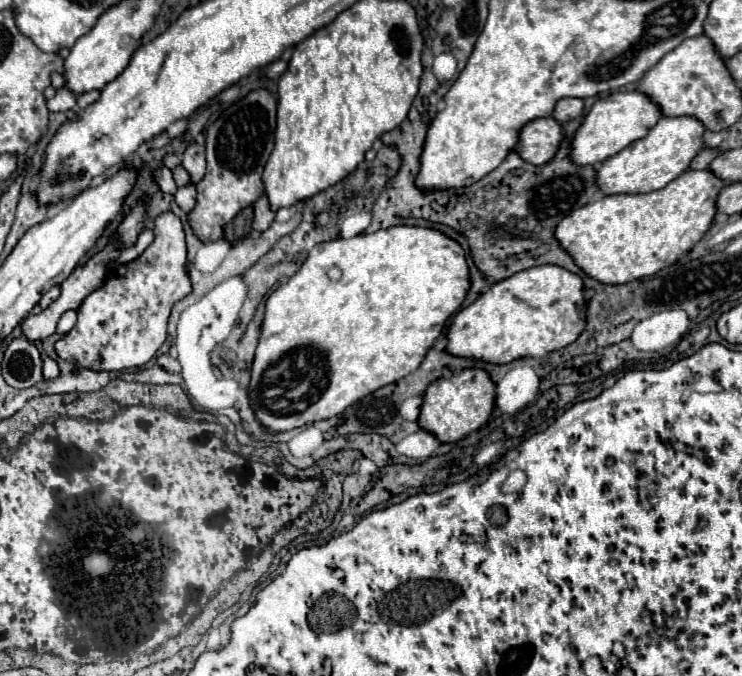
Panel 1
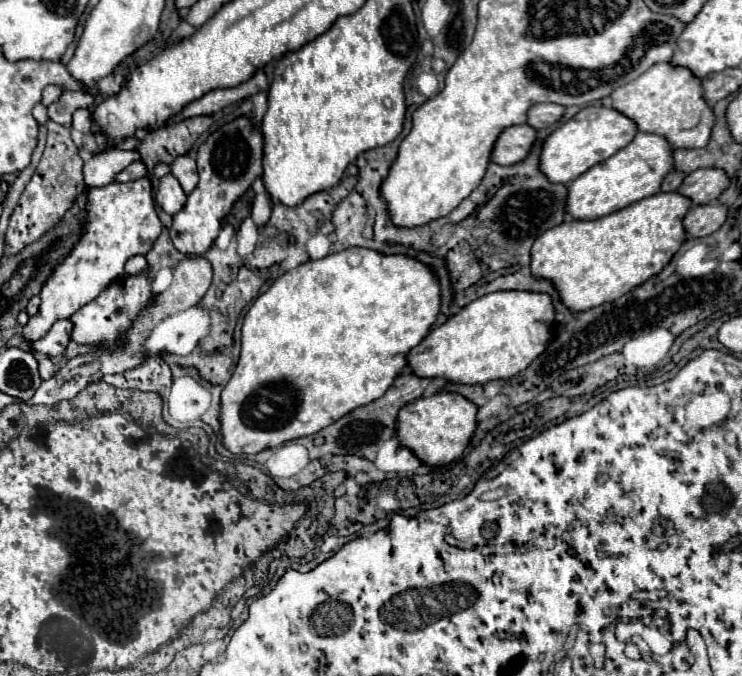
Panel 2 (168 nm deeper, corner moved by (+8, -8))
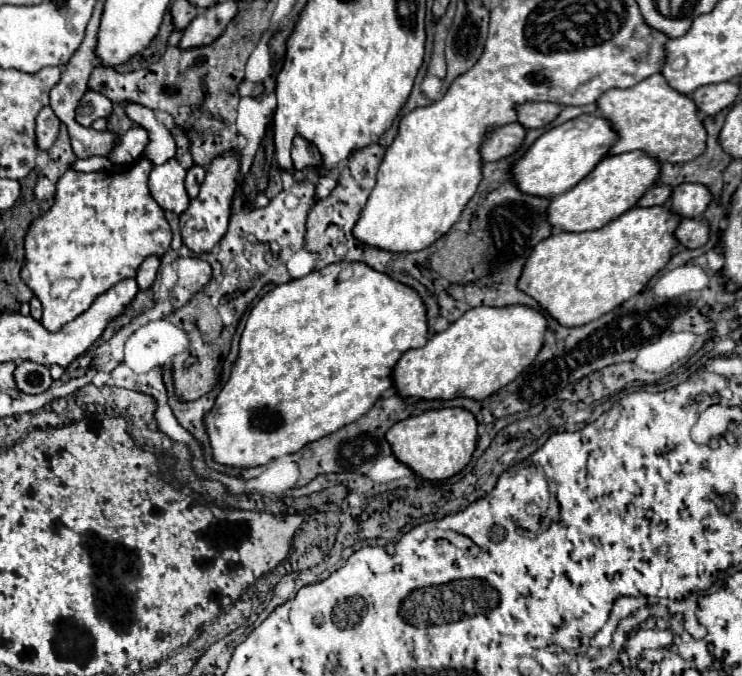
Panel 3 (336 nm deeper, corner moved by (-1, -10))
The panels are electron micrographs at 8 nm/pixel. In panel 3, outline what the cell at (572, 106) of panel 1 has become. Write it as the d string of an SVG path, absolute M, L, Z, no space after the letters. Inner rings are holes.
M521 103L515 107L517 121L525 129L537 129L549 125L561 111L561 105L557 103Z

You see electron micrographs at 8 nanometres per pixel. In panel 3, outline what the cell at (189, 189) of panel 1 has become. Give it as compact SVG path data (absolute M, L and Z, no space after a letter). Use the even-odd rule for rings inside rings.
M169 159L163 165L155 165L149 175L149 191L153 199L167 211L183 213L189 207L189 197L185 191L185 169L177 159Z

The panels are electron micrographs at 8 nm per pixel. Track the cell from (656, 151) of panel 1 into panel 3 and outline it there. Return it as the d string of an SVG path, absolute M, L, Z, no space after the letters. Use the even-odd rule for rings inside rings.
M643 151L605 157L573 189L551 199L547 207L547 223L551 223L553 229L561 229L569 233L601 229L609 221L623 215L627 209L635 207L635 203L655 183L657 177L659 177L659 163L653 157L645 155Z

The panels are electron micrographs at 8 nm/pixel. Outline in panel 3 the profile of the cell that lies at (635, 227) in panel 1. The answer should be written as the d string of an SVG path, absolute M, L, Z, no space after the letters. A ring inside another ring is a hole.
M663 205L663 207L633 207L595 231L585 233L553 231L527 257L523 275L519 277L519 291L531 295L563 327L579 327L589 321L595 321L601 315L615 309L617 305L621 305L623 301L627 301L629 297L637 295L649 283L649 279L667 265L671 251L677 247L677 239L673 233L679 223L681 217L671 213Z

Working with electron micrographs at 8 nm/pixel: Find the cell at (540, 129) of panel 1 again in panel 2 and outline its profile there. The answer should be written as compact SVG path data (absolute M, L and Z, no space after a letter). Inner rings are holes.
M514 125L500 133L494 149L492 161L498 165L516 165L524 161L536 141L536 129L530 125Z

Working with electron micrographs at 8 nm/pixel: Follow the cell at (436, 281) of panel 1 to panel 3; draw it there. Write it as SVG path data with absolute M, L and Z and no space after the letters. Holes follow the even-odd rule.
M339 261L339 263L327 265L327 267L319 269L319 271L311 271L309 275L305 275L301 279L293 279L289 283L277 285L275 289L271 289L255 305L255 309L251 309L251 313L247 317L247 323L245 323L245 329L241 333L239 355L237 355L237 359L233 363L231 377L223 385L221 393L217 395L213 409L209 413L205 413L205 417L203 417L203 425L205 425L205 431L209 435L209 445L211 445L211 451L213 451L213 461L219 463L219 465L235 467L235 469L259 467L259 465L265 465L265 463L277 459L277 457L285 457L285 455L297 453L307 443L313 443L313 441L317 441L317 439L321 439L325 435L331 435L331 433L339 431L347 423L353 423L355 419L365 415L373 407L373 403L387 389L393 387L391 371L393 371L395 363L399 361L399 357L405 351L409 351L409 349L423 347L427 343L427 337L429 337L429 333L427 333L427 317L425 317L425 305L423 305L421 297L413 289L393 281L385 273L379 273L379 271L371 269L371 267L367 267L365 263Z

